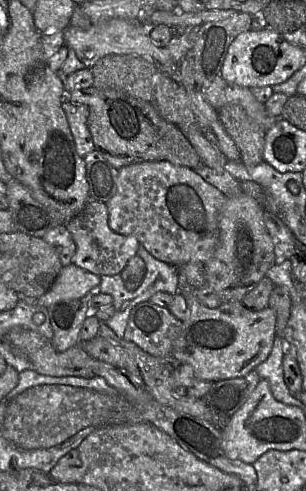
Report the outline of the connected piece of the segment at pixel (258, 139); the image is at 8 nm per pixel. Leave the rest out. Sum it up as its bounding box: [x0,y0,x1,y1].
[217,104,266,167]

